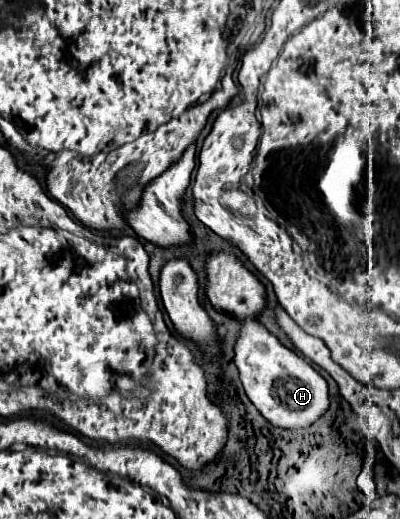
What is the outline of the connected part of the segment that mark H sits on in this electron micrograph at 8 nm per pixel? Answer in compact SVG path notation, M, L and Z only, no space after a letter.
M258 320L242 322L240 338L234 346L234 362L250 402L276 428L306 428L314 424L330 406L326 380L298 354L288 350Z

